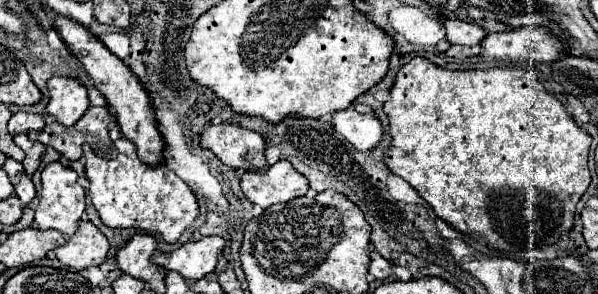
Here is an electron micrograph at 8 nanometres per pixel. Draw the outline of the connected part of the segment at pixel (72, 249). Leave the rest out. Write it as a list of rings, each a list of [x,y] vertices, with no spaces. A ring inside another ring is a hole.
[[[81,221],[77,233],[71,235],[71,239],[65,245],[55,249],[55,257],[63,265],[81,271],[93,265],[101,265],[107,251],[109,251],[107,237],[91,221]]]

